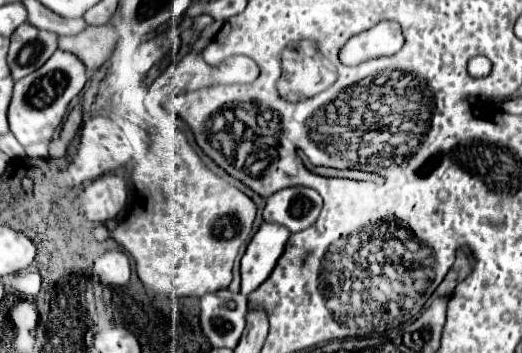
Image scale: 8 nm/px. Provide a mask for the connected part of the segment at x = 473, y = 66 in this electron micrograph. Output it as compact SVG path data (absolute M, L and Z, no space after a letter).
M474 56L468 60L468 72L474 78L482 78L482 76L488 76L492 72L492 64L484 56Z

